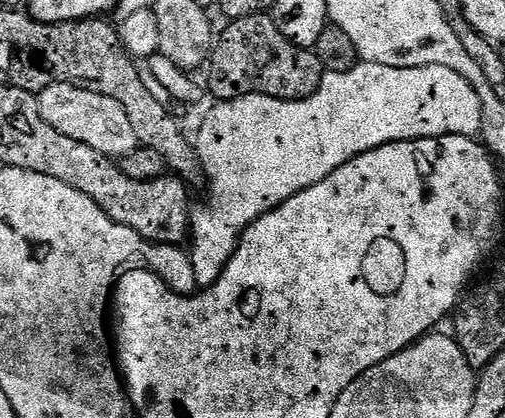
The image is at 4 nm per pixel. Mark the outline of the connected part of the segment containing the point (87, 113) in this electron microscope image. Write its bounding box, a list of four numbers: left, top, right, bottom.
[34,81,136,156]

